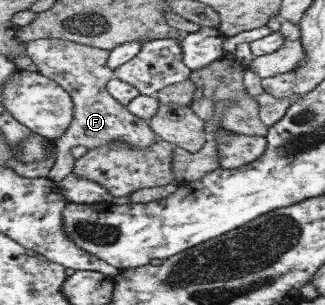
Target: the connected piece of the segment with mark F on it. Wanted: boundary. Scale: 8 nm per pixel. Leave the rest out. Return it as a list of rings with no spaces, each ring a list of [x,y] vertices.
[[[52,38],[30,40],[25,43],[25,47],[27,55],[38,66],[38,72],[57,82],[71,95],[73,101],[73,120],[69,128],[53,140],[57,148],[57,160],[47,176],[50,180],[59,182],[71,174],[74,167],[71,148],[74,146],[96,149],[108,145],[108,142],[119,141],[136,149],[146,149],[159,139],[151,130],[149,120],[131,114],[126,105],[115,100],[106,89],[107,81],[115,78],[114,69],[108,67],[111,51]]]

